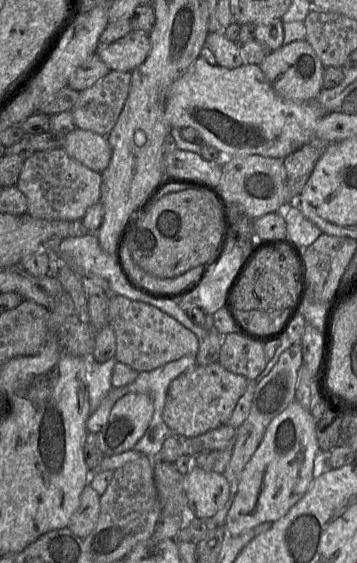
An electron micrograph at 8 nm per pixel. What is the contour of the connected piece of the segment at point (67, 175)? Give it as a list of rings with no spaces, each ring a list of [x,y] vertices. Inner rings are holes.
[[[60,147],[35,151],[24,162],[16,186],[26,196],[27,213],[37,219],[79,221],[100,201],[101,173],[71,158]]]

